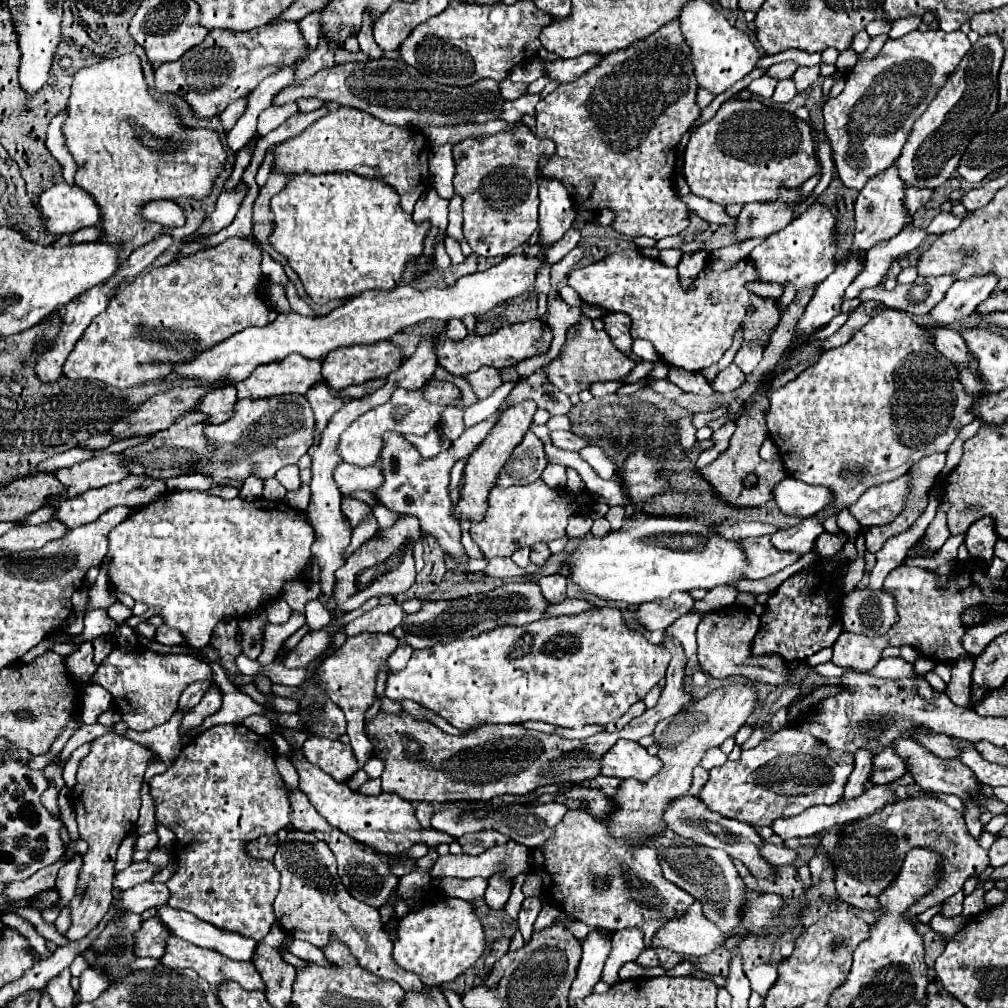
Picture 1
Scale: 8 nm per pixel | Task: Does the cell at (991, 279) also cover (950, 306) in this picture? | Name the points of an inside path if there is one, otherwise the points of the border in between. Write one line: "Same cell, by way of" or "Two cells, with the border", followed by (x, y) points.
Same cell, by way of (968, 289)

